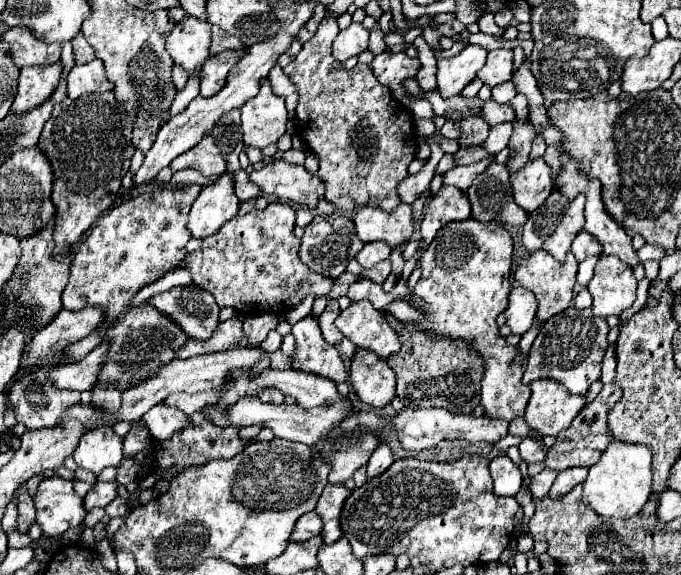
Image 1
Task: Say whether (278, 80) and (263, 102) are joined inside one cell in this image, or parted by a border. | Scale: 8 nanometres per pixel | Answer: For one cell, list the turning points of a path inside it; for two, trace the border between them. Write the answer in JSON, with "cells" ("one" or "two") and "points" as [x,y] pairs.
{"cells":"two","points":[[268,78],[268,81],[272,86],[272,91],[276,95],[279,95],[280,97],[283,97],[285,99],[285,106],[289,112]]}

